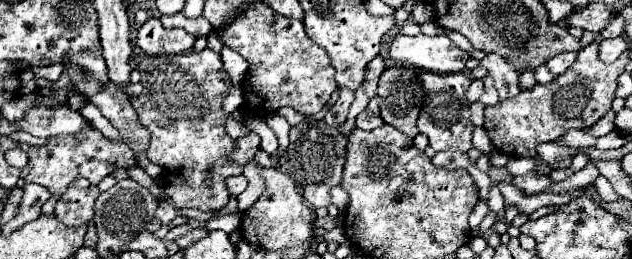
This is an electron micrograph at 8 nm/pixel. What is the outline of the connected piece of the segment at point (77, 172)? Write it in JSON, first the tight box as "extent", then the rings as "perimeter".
{"extent":[18,124,136,198],"perimeter":[[[86,124],[80,132],[76,132],[72,136],[64,136],[64,134],[52,136],[48,140],[48,144],[44,144],[44,146],[32,146],[32,144],[18,142],[18,148],[26,152],[28,164],[30,164],[30,172],[24,178],[24,182],[36,182],[36,184],[44,186],[50,192],[50,196],[58,196],[58,198],[66,192],[66,188],[76,178],[86,178],[92,184],[98,184],[104,176],[112,174],[114,168],[128,170],[128,168],[136,166],[132,150],[126,144],[104,138],[104,134],[100,130],[96,130],[92,124]]]}

